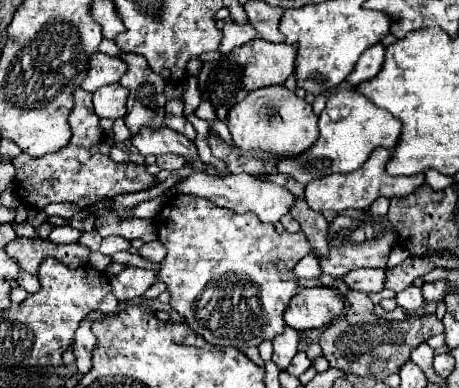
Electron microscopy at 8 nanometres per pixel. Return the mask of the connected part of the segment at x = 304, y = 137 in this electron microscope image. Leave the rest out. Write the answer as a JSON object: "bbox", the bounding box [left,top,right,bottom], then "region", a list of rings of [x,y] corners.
{"bbox":[228,86,318,158],"region":[[[268,86],[268,88],[260,88],[256,92],[250,92],[246,96],[246,100],[236,104],[228,114],[228,128],[232,132],[232,140],[238,148],[242,148],[242,150],[260,150],[260,152],[268,152],[268,154],[278,156],[278,158],[300,156],[310,146],[314,146],[314,142],[318,140],[316,122],[318,122],[318,116],[312,112],[312,106],[306,100],[298,98],[294,92],[290,92],[286,86]]]}

